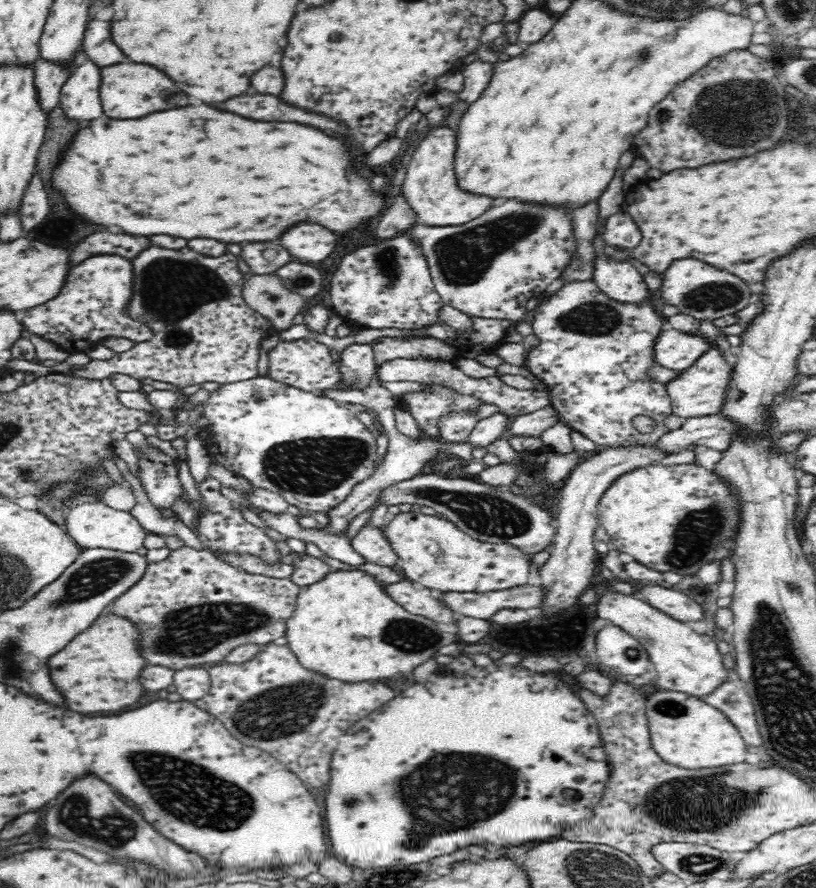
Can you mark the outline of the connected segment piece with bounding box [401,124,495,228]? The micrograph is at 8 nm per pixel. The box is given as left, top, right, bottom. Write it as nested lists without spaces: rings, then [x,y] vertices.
[[[441,124],[428,131],[426,137],[416,148],[406,168],[401,195],[416,217],[418,224],[429,228],[456,227],[478,219],[494,205],[492,198],[472,196],[461,192],[454,179],[454,130]]]

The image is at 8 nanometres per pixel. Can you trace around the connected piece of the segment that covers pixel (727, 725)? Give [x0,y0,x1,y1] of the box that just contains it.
[646,692,748,770]

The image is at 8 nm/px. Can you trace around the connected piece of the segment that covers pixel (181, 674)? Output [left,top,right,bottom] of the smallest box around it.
[173,667,211,701]

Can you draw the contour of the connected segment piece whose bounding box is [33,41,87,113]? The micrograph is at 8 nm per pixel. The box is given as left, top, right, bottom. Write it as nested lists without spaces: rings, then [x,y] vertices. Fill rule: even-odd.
[[[82,41],[78,45],[80,45],[80,48],[76,50],[76,56],[68,64],[58,64],[42,57],[35,60],[33,64],[35,85],[39,92],[39,103],[48,113],[60,103],[61,88],[68,80],[72,70],[76,68],[76,64],[87,58]]]

